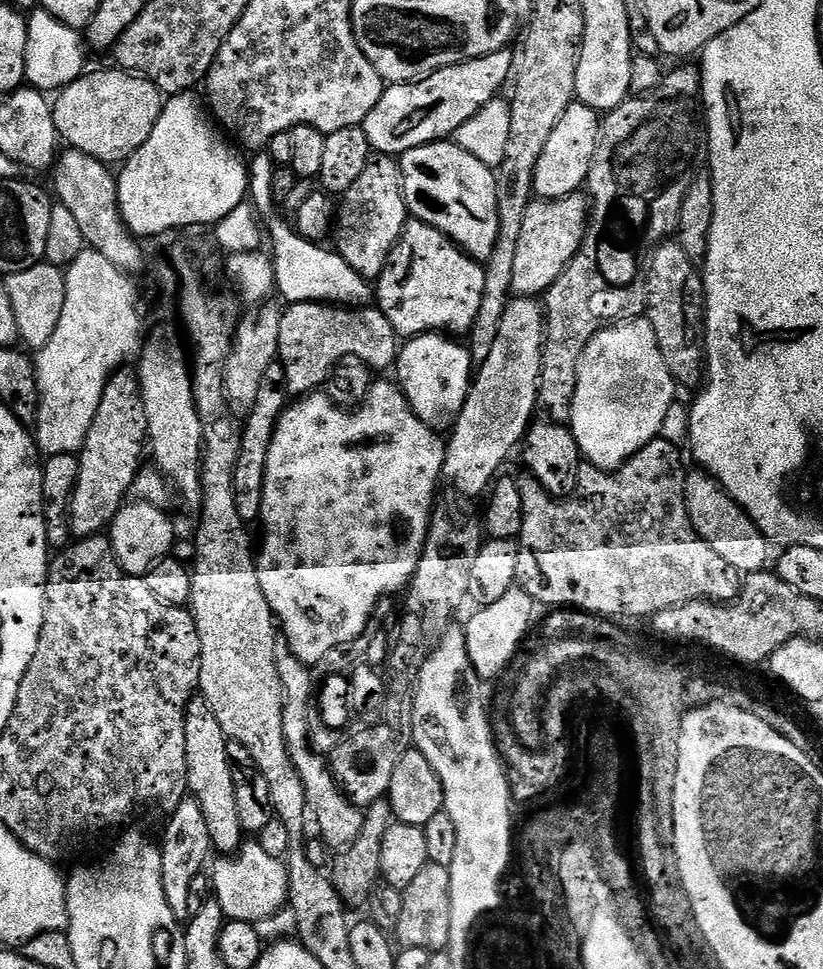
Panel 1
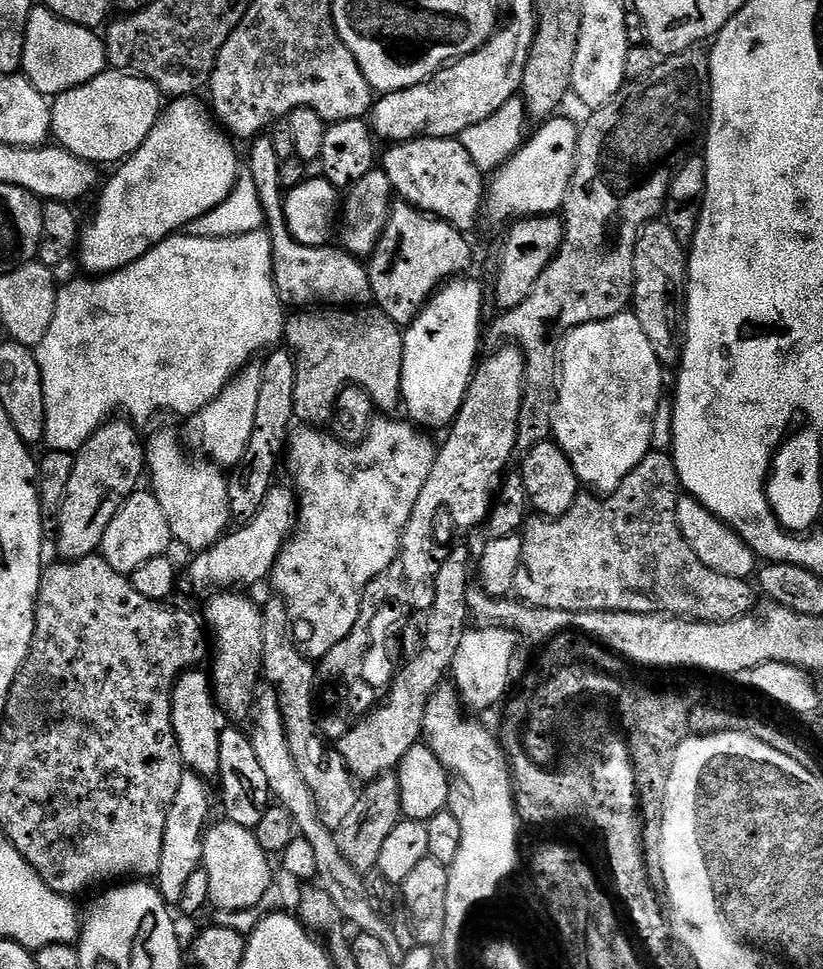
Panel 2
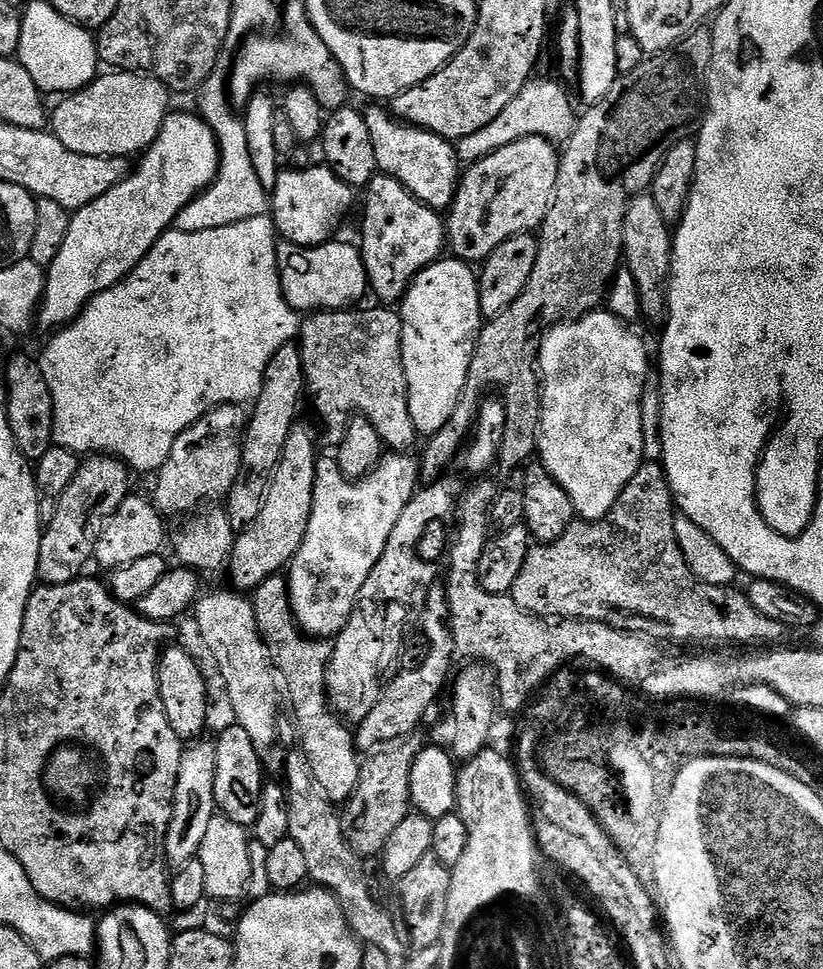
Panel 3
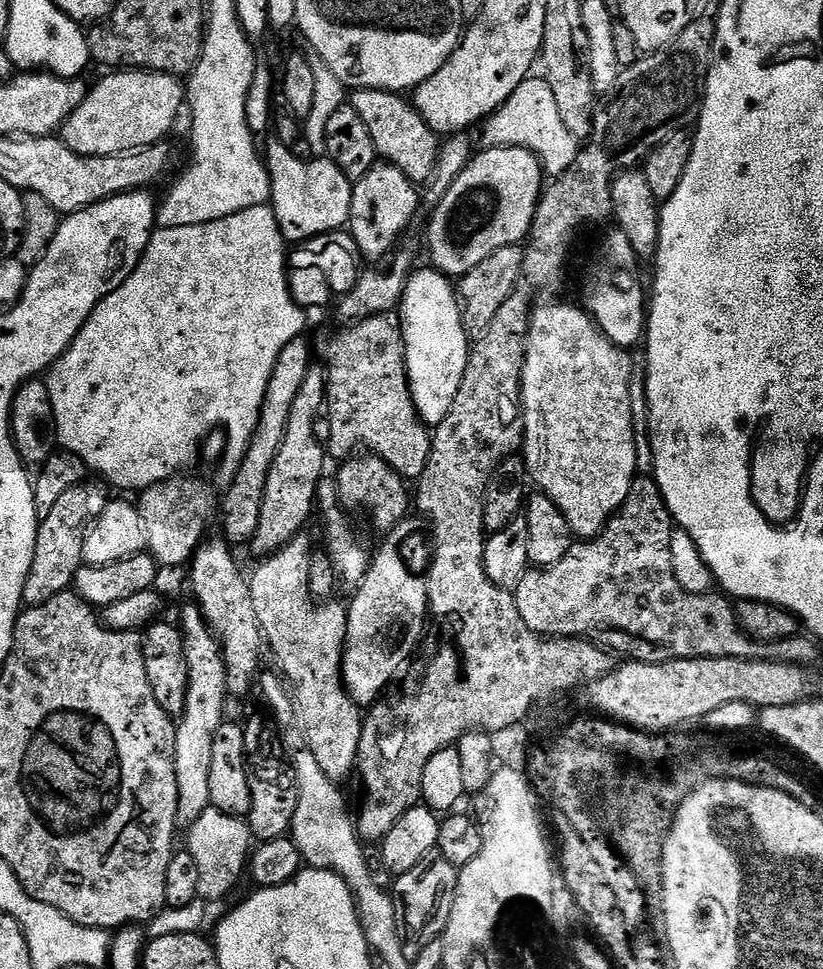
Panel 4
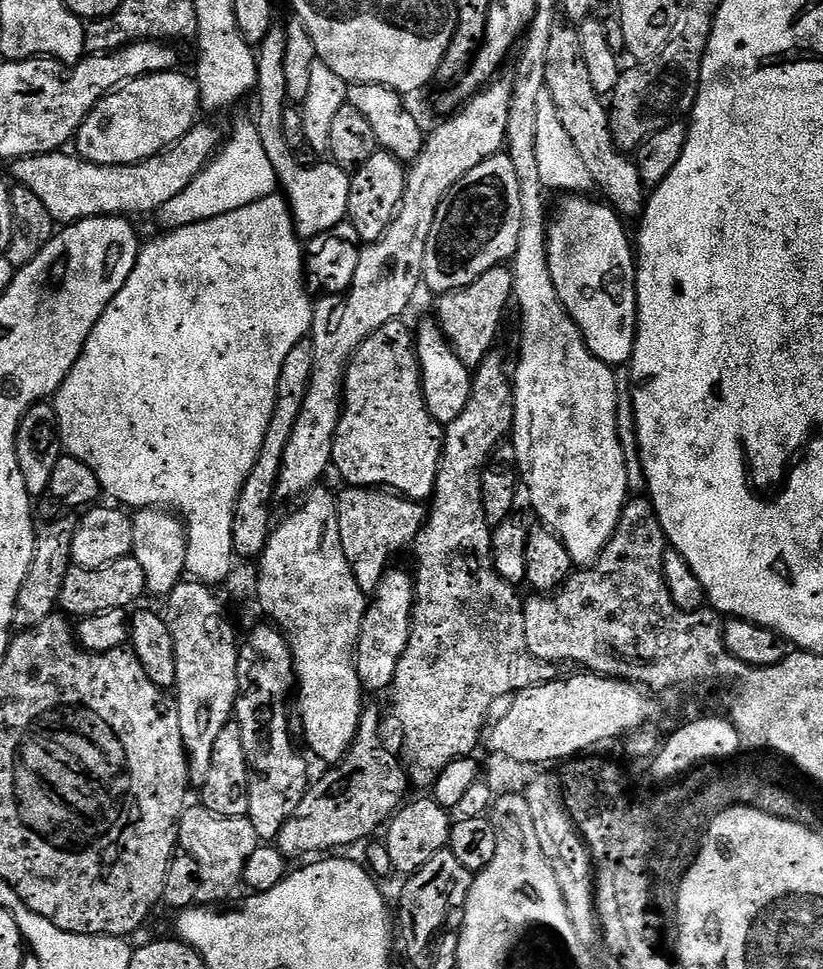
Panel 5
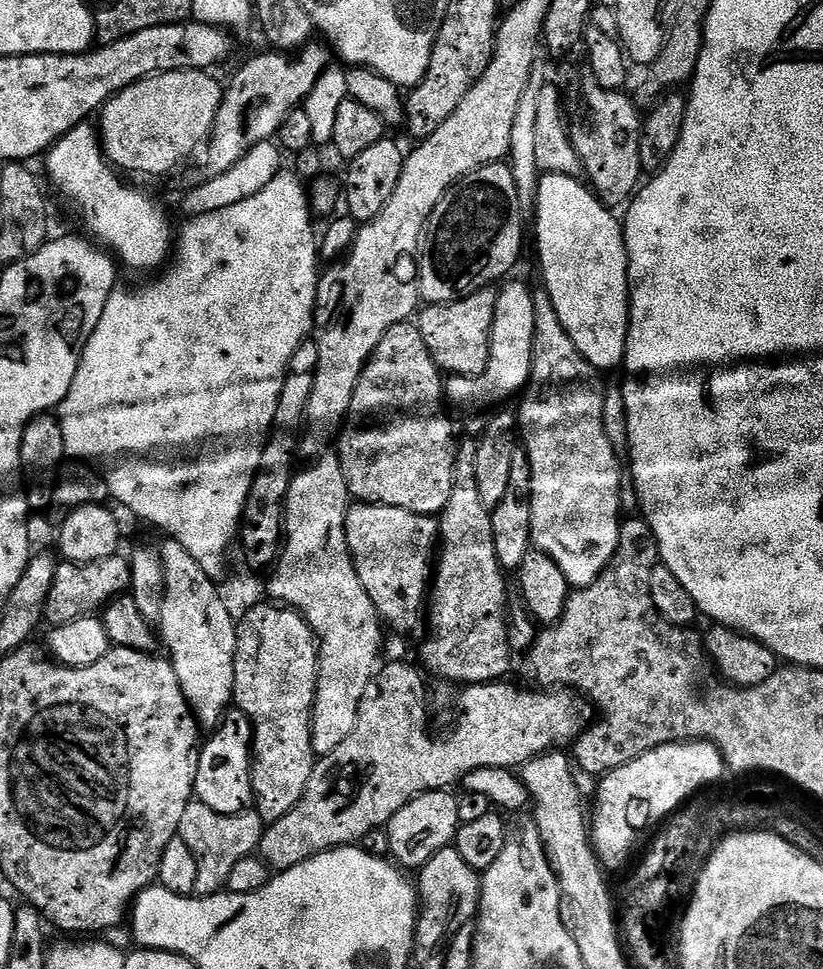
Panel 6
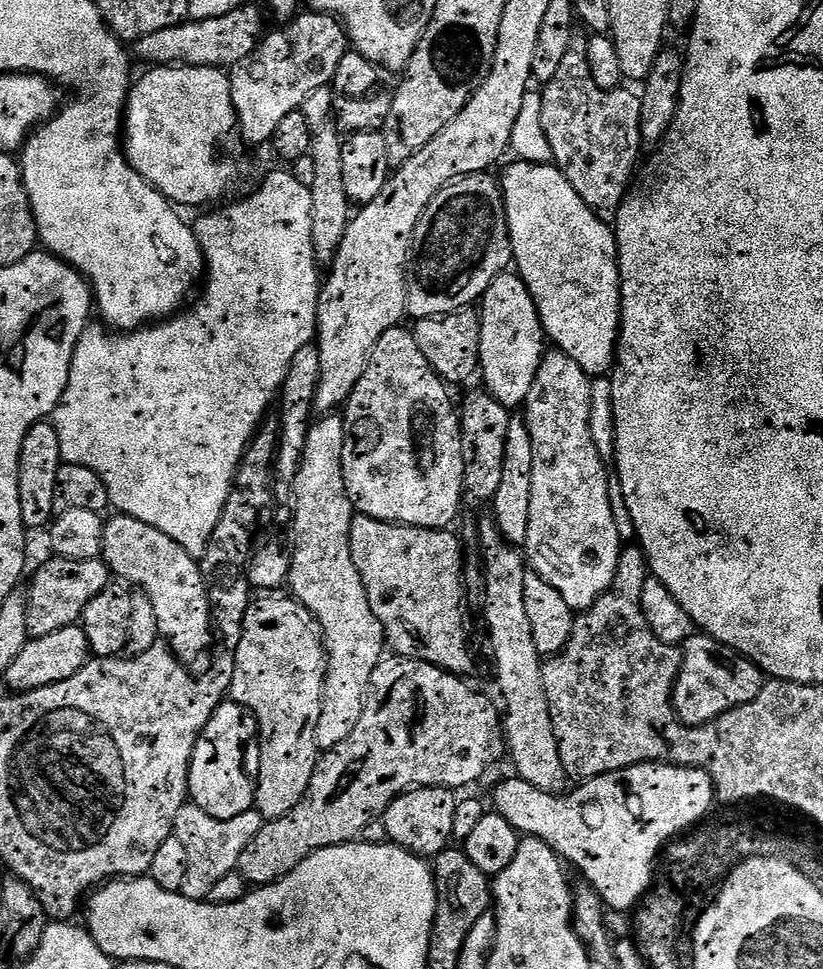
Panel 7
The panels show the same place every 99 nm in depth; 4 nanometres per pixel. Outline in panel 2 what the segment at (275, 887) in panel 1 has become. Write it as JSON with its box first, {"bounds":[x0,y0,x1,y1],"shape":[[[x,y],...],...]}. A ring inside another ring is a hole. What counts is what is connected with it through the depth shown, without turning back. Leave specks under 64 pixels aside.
{"bounds":[203,823,272,912],"shape":[[[213,823],[204,834],[203,869],[209,878],[209,901],[212,908],[221,908],[224,912],[244,912],[254,907],[272,884],[272,868],[268,865],[270,856],[258,846],[253,829],[223,823]]]}

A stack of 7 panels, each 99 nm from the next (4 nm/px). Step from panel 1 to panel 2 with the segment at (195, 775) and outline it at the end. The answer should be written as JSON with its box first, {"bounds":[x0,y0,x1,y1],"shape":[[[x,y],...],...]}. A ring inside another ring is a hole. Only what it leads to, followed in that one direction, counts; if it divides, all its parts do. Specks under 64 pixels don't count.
{"bounds":[170,671,222,778],"shape":[[[186,671],[177,678],[176,685],[172,688],[170,718],[185,769],[195,772],[197,776],[216,778],[220,774],[218,742],[220,741],[220,729],[222,727],[222,721],[220,721],[222,712],[216,703],[209,673],[207,671],[196,671]]]}

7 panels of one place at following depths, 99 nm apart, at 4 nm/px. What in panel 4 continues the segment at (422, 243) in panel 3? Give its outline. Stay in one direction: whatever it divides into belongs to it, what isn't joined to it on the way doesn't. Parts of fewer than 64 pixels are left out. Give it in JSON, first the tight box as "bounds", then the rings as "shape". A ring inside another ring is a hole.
{"bounds":[346,162,420,260],"shape":[[[377,162],[362,179],[353,183],[346,228],[352,235],[355,251],[361,257],[364,255],[368,260],[380,260],[393,251],[391,248],[411,226],[412,219],[420,208],[420,196],[416,192],[419,192],[417,185],[410,178],[406,178],[402,170],[383,162]]]}

